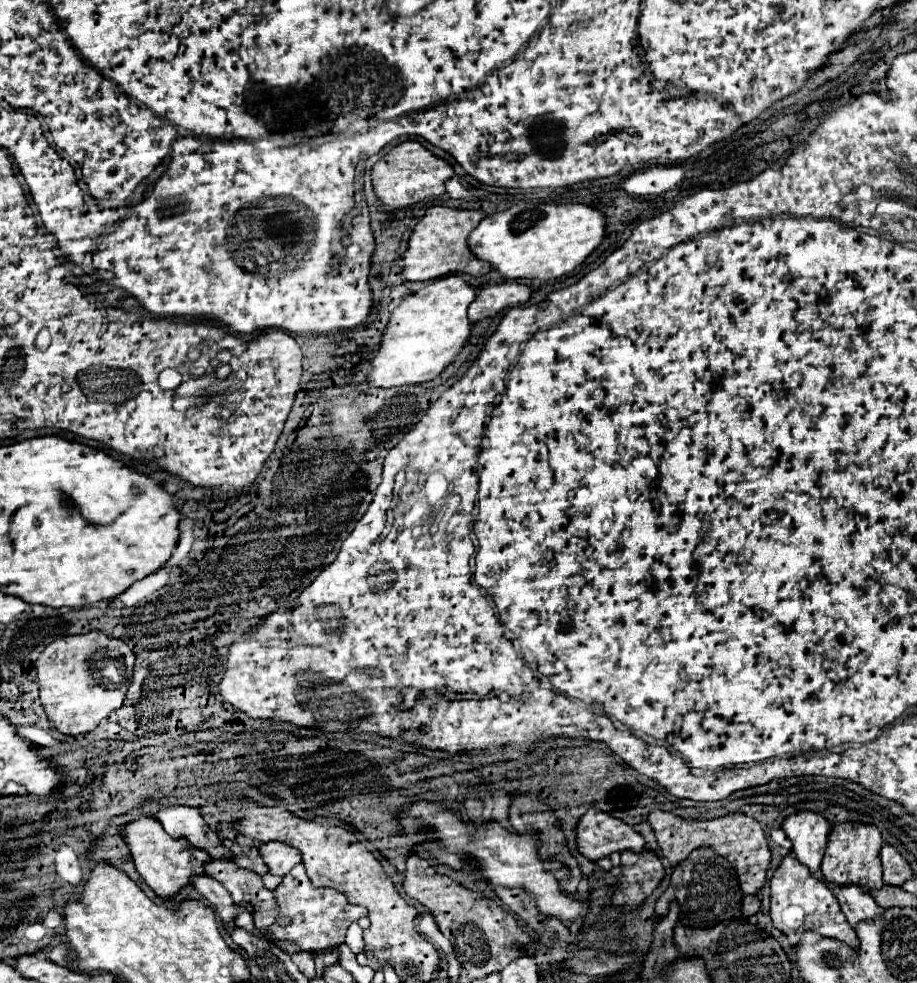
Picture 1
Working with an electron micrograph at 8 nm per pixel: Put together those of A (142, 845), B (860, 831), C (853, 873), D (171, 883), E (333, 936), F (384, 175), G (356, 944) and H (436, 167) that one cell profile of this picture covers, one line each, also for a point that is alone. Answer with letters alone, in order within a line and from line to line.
A D
B C
E
F H
G

